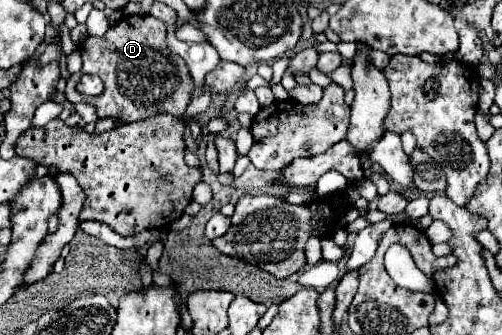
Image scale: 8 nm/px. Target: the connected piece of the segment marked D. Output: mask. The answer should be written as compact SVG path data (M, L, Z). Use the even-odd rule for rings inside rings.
M125 16L117 26L109 28L105 36L87 36L79 44L83 56L81 74L95 74L103 80L105 92L97 98L83 96L75 92L79 74L69 76L65 96L69 102L87 102L95 106L97 118L113 118L117 122L145 120L157 114L173 114L177 118L185 116L187 104L193 94L193 80L185 60L167 48L165 22L153 16Z

